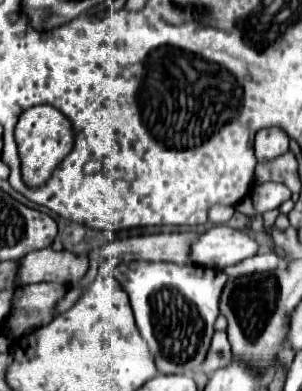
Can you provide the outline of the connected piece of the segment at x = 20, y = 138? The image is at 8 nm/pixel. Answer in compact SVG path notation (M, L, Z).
M38 105L30 107L20 115L18 129L16 129L16 141L18 141L18 151L22 159L22 177L26 185L30 187L40 187L48 181L56 165L70 153L74 145L74 131L70 121L54 107L50 105Z

